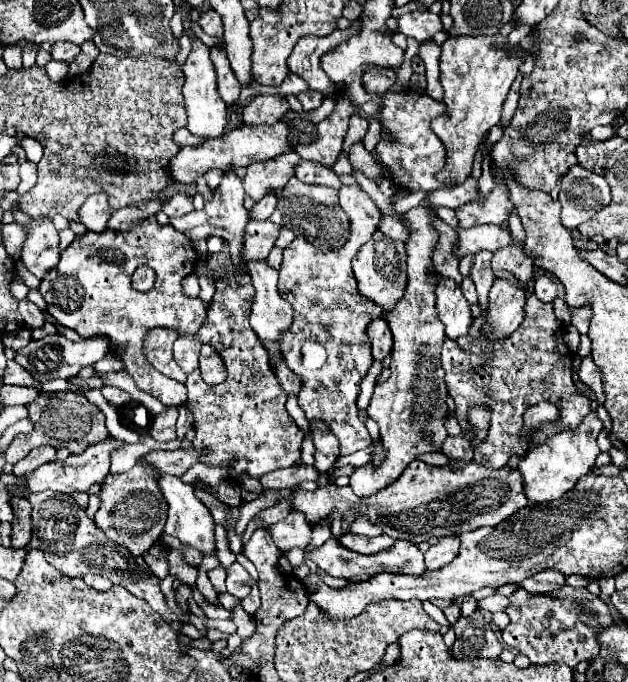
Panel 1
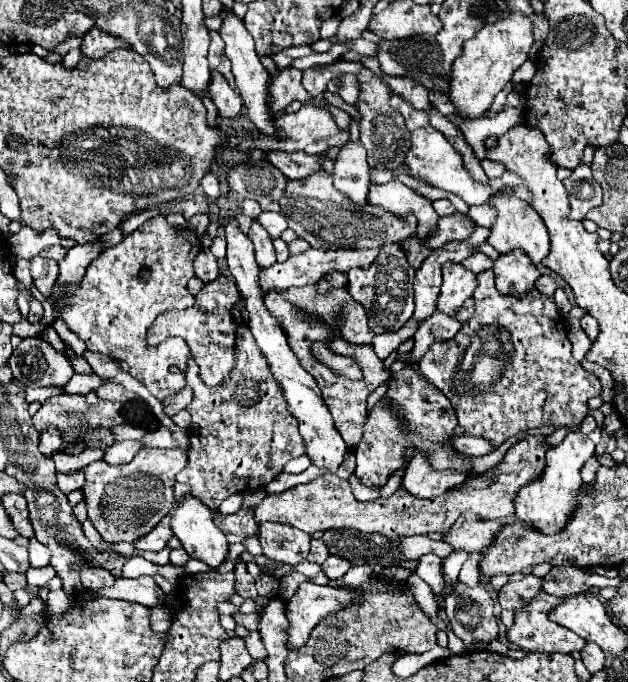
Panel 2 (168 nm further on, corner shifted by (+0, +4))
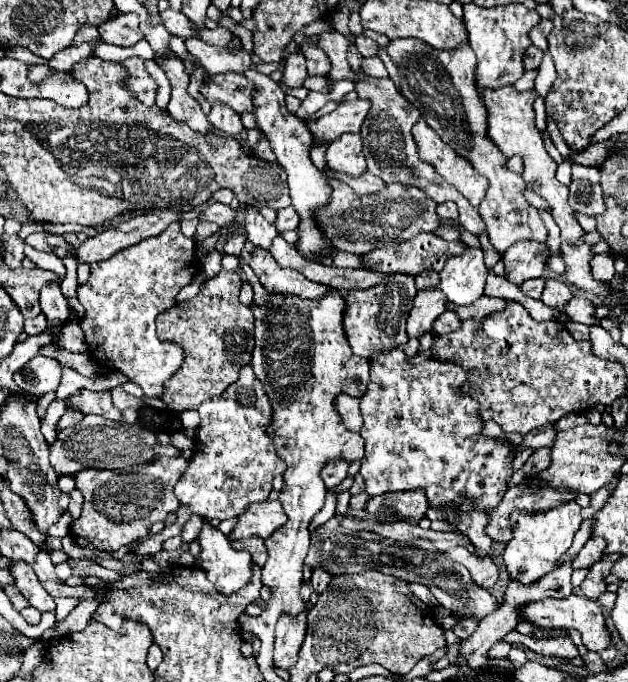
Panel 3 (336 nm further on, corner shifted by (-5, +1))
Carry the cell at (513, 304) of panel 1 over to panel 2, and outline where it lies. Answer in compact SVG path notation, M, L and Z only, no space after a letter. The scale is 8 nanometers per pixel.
M520 249L500 255L494 263L494 273L496 289L504 295L524 295L532 289L536 277L540 277L536 265Z

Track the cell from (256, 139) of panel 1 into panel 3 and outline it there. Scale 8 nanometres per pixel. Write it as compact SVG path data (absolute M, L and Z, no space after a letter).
M363 100L339 102L335 112L321 116L317 120L311 120L307 122L307 126L313 134L315 144L327 146L347 132L359 132L367 112L369 112L369 102L363 102Z

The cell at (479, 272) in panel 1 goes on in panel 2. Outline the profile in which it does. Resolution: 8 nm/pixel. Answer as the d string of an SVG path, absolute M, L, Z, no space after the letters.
M484 271L476 279L478 287L472 295L472 319L462 325L454 339L430 345L430 349L418 361L418 371L450 399L466 435L488 439L494 451L508 439L534 427L580 425L588 413L588 399L600 395L602 385L596 375L588 373L572 357L572 343L566 337L564 317L560 315L552 297L540 295L536 289L528 291L524 299L500 295L494 285L494 271Z

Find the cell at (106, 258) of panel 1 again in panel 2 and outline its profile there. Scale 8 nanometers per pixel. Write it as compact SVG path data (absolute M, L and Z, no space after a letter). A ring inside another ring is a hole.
M158 215L134 233L124 235L116 247L102 251L86 269L82 285L70 297L70 305L62 309L64 323L86 341L88 351L126 361L130 365L130 375L158 401L176 395L186 385L190 349L180 337L169 337L158 347L152 347L146 343L146 331L160 313L194 305L194 297L188 293L186 283L194 277L192 261L200 251L200 239L194 231L176 229ZM142 267L148 269L148 279L142 279ZM170 367L178 367L178 373Z

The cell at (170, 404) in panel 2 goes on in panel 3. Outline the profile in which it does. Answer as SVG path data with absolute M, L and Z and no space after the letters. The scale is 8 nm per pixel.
M221 270L215 278L201 286L195 298L179 302L177 306L157 316L157 336L161 340L173 340L181 344L187 354L185 366L181 366L181 374L169 380L169 386L161 398L169 410L195 410L203 400L221 394L239 378L243 356L251 354L255 344L253 312L239 302L239 288L239 274Z

